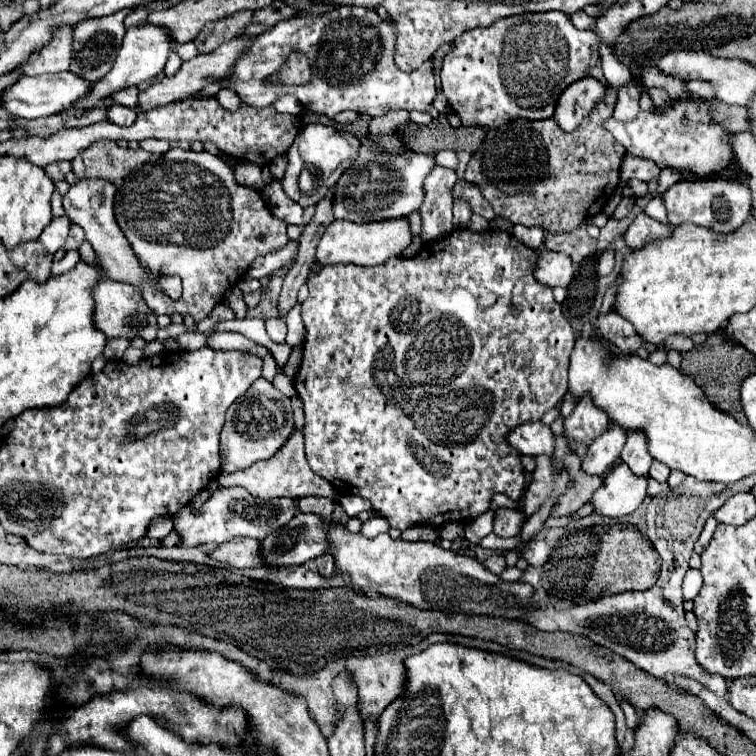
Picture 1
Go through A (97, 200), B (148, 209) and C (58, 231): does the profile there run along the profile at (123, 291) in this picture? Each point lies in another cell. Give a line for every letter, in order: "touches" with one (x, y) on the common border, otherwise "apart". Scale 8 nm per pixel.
A: touches (120, 281)
B: touches (145, 302)
C: apart

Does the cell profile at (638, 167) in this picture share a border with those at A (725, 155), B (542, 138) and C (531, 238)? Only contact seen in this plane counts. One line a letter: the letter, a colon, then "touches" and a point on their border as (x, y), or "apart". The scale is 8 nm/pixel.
A: touches (647, 159)
B: touches (620, 167)
C: apart

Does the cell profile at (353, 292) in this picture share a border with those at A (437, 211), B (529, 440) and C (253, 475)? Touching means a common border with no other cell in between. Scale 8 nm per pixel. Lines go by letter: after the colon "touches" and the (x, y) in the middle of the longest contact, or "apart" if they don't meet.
A: touches (441, 236)
B: touches (512, 430)
C: touches (312, 468)

